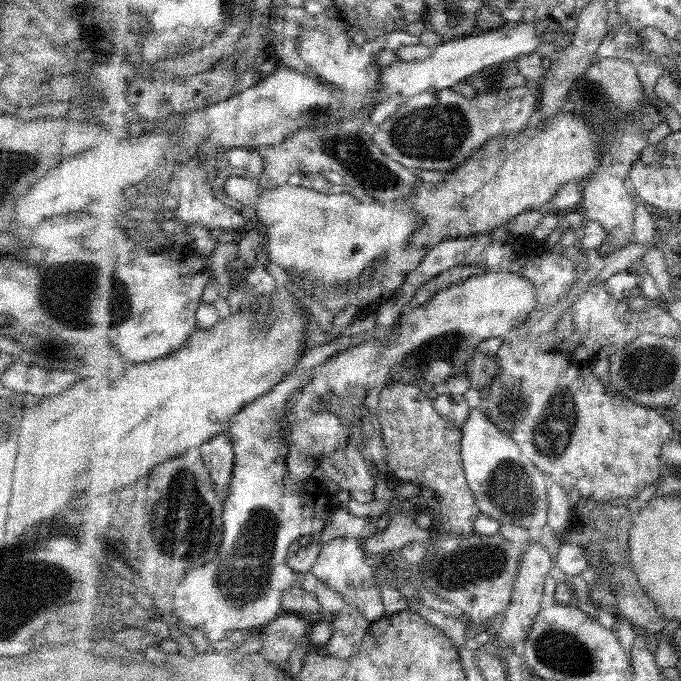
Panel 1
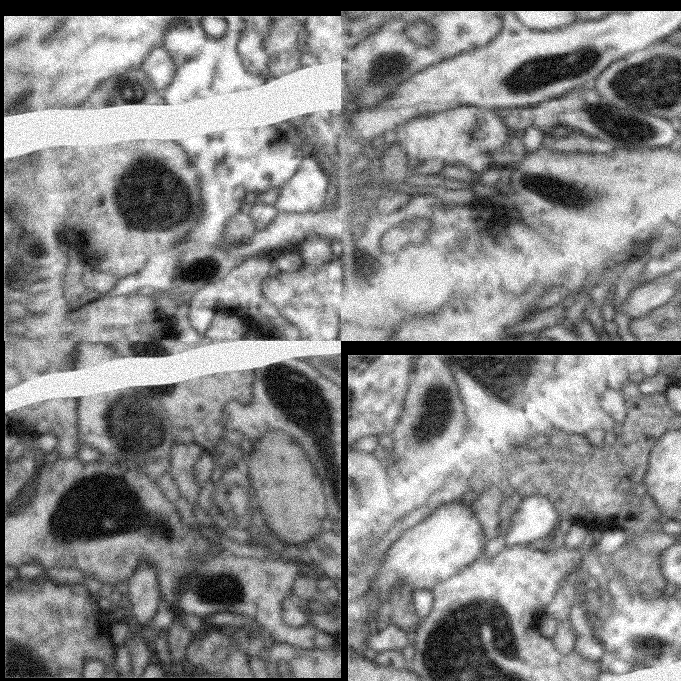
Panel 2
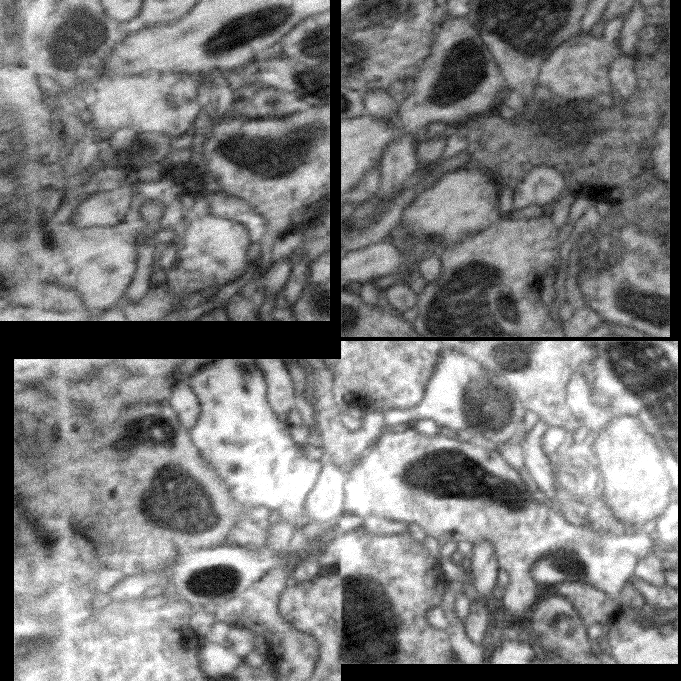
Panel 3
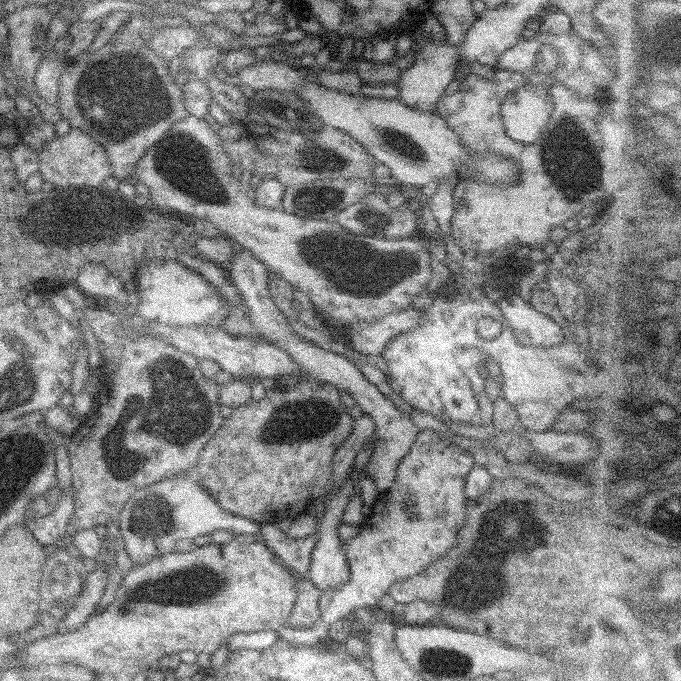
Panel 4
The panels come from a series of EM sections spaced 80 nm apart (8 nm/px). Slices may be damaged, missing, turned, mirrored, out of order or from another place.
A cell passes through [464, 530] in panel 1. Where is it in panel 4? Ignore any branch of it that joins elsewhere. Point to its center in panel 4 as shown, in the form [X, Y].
[270, 459]

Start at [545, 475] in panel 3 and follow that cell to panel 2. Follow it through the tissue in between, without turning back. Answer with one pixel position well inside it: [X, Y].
[183, 458]

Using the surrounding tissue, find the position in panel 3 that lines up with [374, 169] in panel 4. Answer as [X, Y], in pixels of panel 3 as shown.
[274, 51]

